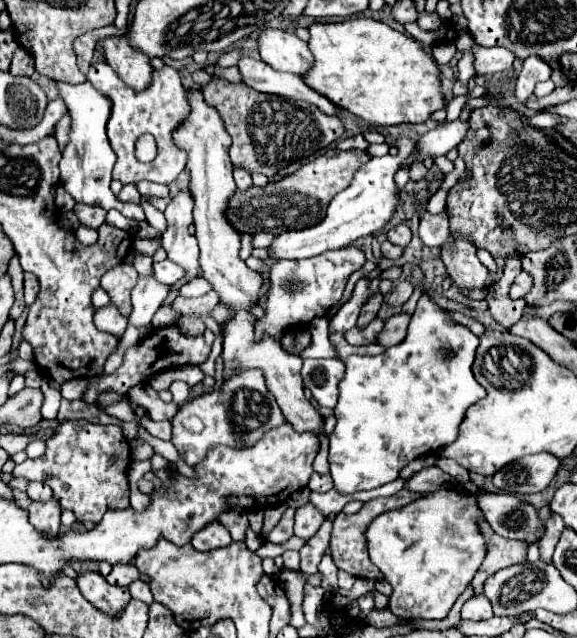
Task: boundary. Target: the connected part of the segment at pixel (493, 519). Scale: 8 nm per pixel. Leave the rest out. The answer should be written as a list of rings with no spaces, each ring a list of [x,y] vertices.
[[[481,491],[477,505],[491,529],[505,539],[517,539],[533,545],[545,535],[539,521],[539,511],[511,493]]]

